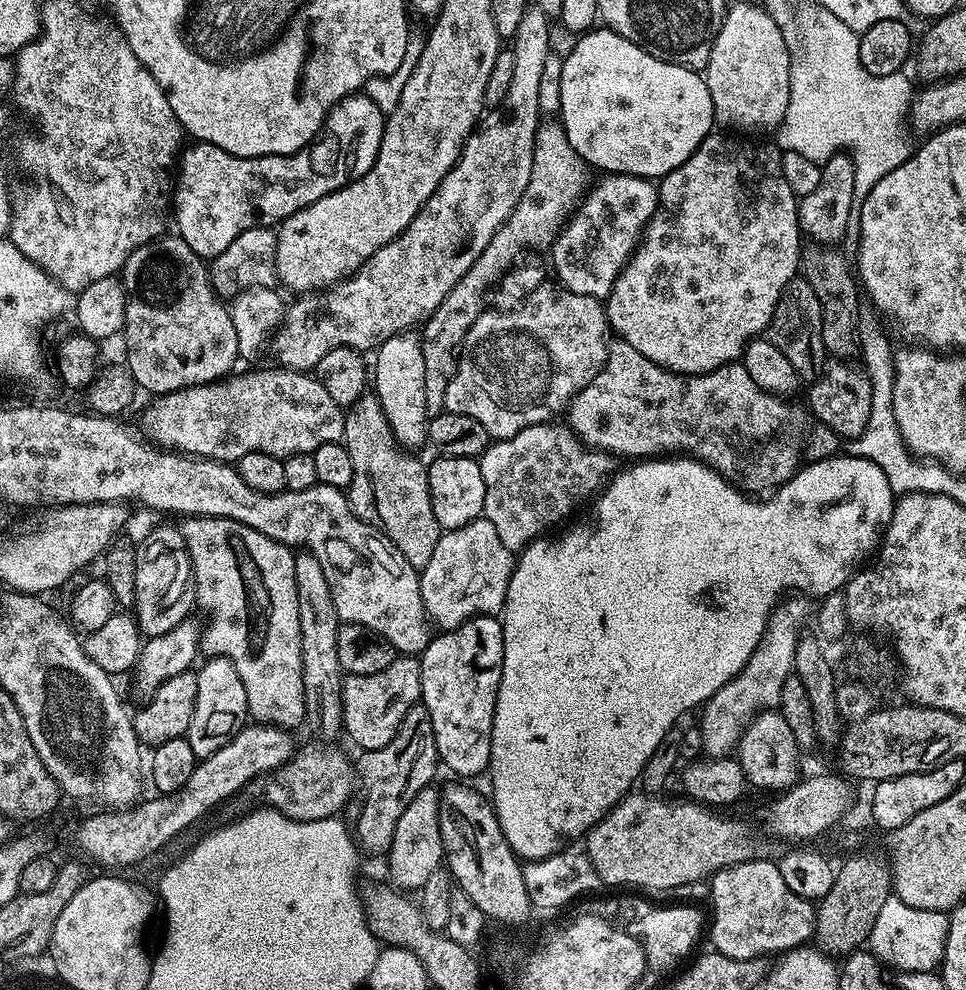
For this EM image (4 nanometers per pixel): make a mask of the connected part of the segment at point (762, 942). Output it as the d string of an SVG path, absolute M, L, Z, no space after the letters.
M763 858L747 860L722 869L711 877L712 884L712 916L710 912L710 932L712 928L711 947L717 952L739 960L755 960L771 957L771 952L783 954L793 948L807 945L816 931L816 909L813 901L798 898L790 886L782 879L779 863Z

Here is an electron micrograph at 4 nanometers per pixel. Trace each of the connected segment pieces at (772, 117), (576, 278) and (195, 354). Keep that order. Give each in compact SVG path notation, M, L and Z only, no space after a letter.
M738 4L725 13L722 30L715 39L708 64L704 69L715 123L722 128L734 126L737 131L775 131L785 117L790 98L789 48L777 23L759 5Z
M608 174L603 179L597 188L595 185L585 195L580 207L573 212L571 220L560 229L560 235L556 237L556 242L550 249L552 264L556 267L555 279L574 294L586 294L598 301L603 301L612 293L618 274L628 263L636 245L640 243L640 237L644 235L658 203L658 188L651 179L619 174Z
M165 234L158 240L138 246L138 250L134 250L124 263L122 279L128 289L122 341L128 351L126 363L134 374L137 389L144 391L145 388L151 394L164 396L167 392L211 384L227 377L235 369L232 367L238 364L240 351L232 313L225 305L224 308L220 305L223 303L212 289L210 268L205 257L194 254L179 234Z

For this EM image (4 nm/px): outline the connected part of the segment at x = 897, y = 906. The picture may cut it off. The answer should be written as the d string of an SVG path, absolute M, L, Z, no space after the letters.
M893 894L878 913L878 922L874 922L874 930L868 936L867 947L878 960L886 964L888 962L889 969L897 968L901 974L937 971L944 962L948 918L947 912L918 910L914 906L906 906L906 902Z

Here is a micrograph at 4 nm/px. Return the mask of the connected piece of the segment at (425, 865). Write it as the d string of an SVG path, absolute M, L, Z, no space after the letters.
M435 787L423 788L414 798L410 798L410 806L402 810L402 818L398 818L398 826L394 826L394 842L388 848L388 876L397 889L420 890L430 874L442 868L444 847L442 846L442 830L438 822L440 809L439 793Z

